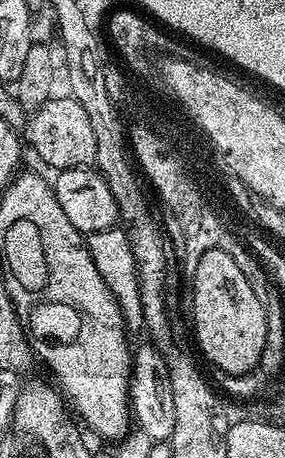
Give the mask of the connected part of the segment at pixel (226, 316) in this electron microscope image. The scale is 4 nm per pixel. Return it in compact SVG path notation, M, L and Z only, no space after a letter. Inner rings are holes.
M216 248L200 260L200 268L191 272L197 278L197 305L191 310L197 346L218 371L243 370L252 365L257 353L260 353L261 342L264 342L261 306L251 284L247 284L247 276L243 276L239 264L235 264L225 250Z

